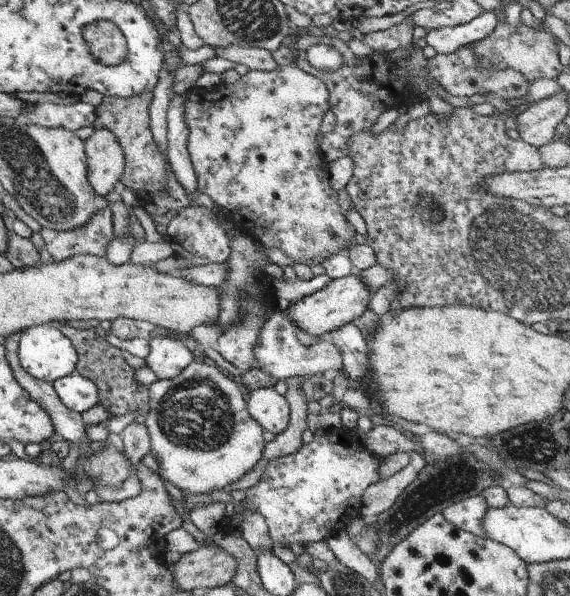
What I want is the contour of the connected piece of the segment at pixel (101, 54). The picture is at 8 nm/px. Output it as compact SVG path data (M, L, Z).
M96 20L82 28L82 38L99 64L108 65L122 62L121 56L126 54L126 40L119 27L113 22Z

